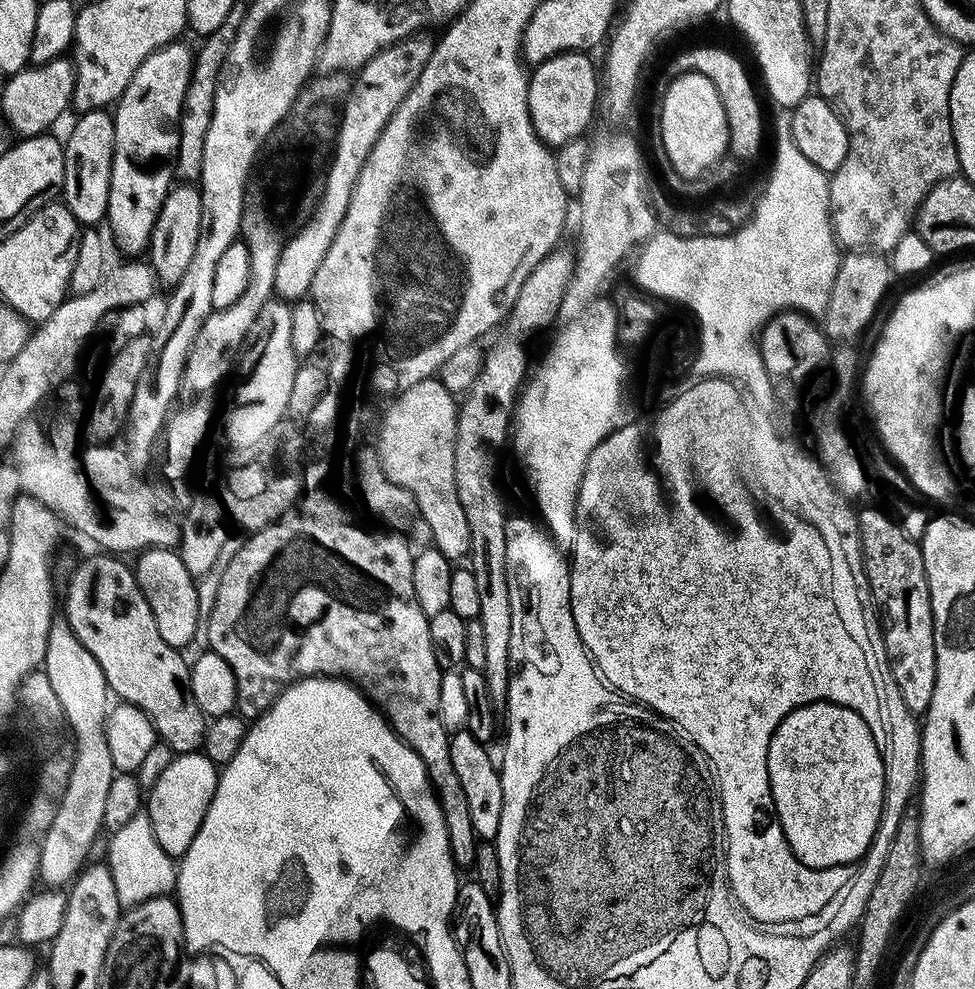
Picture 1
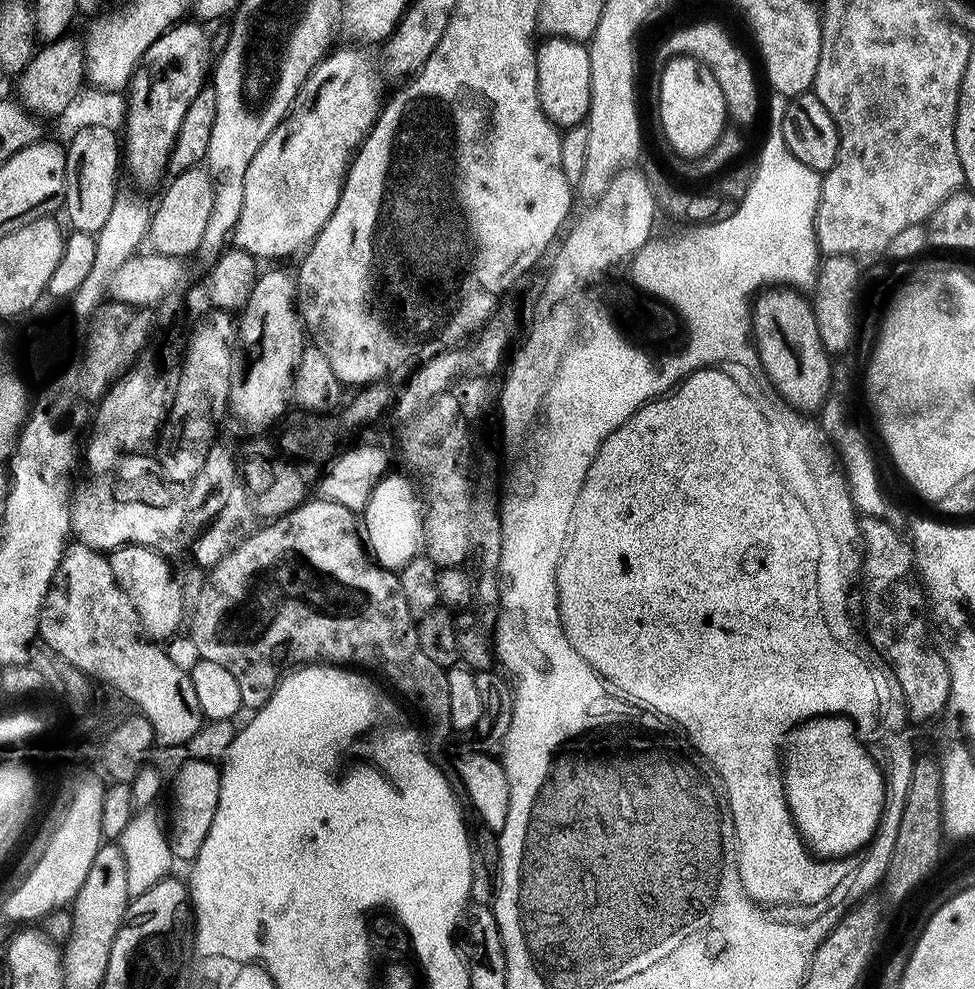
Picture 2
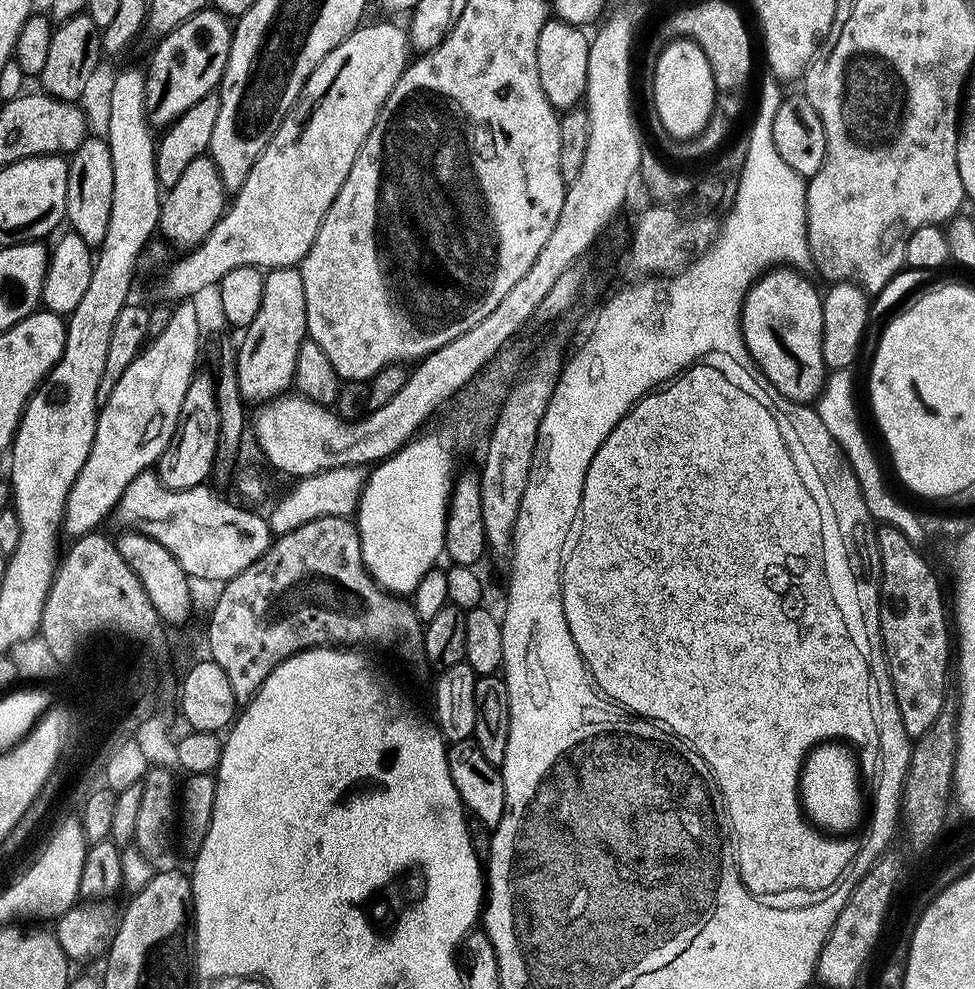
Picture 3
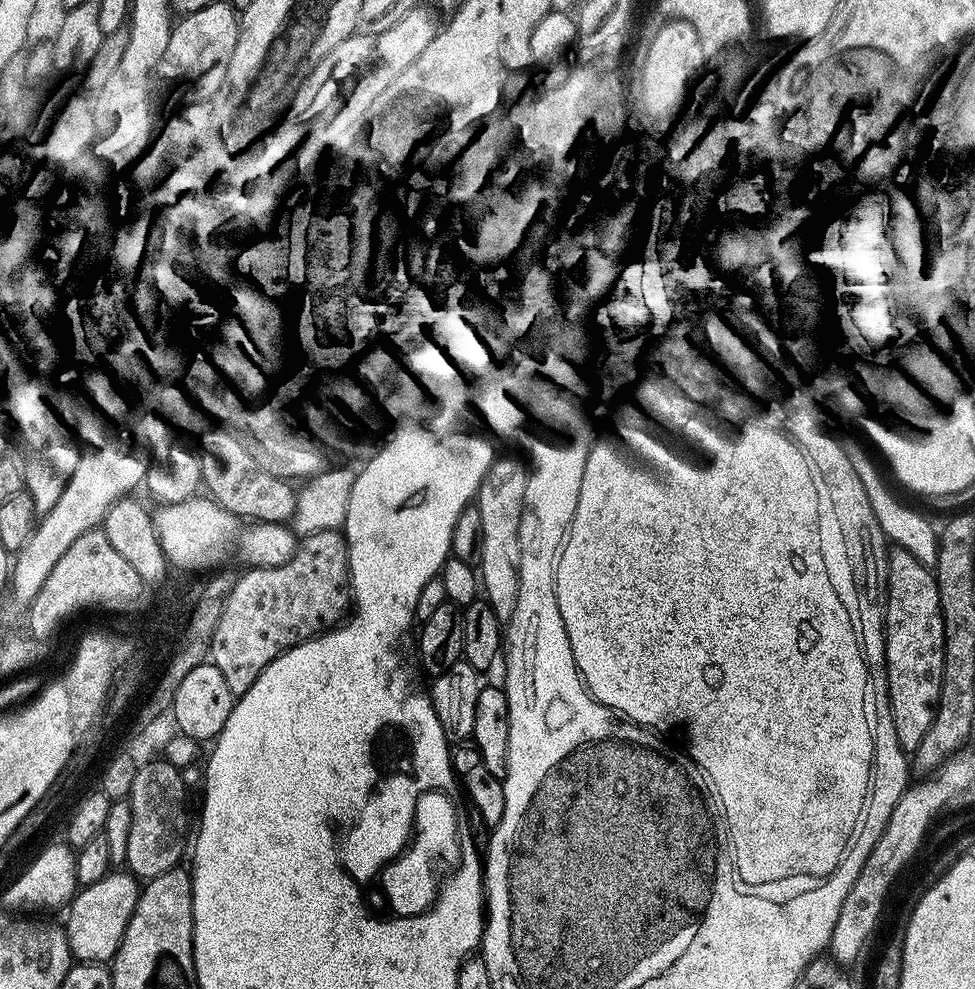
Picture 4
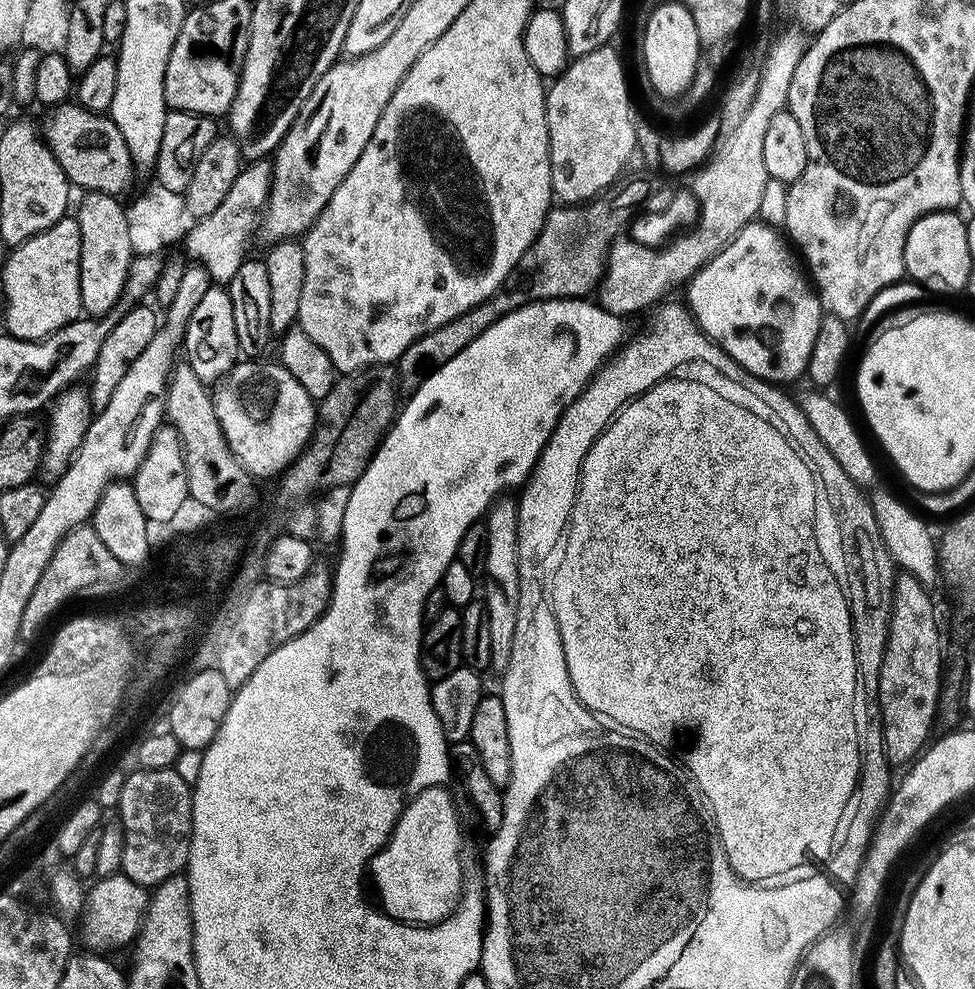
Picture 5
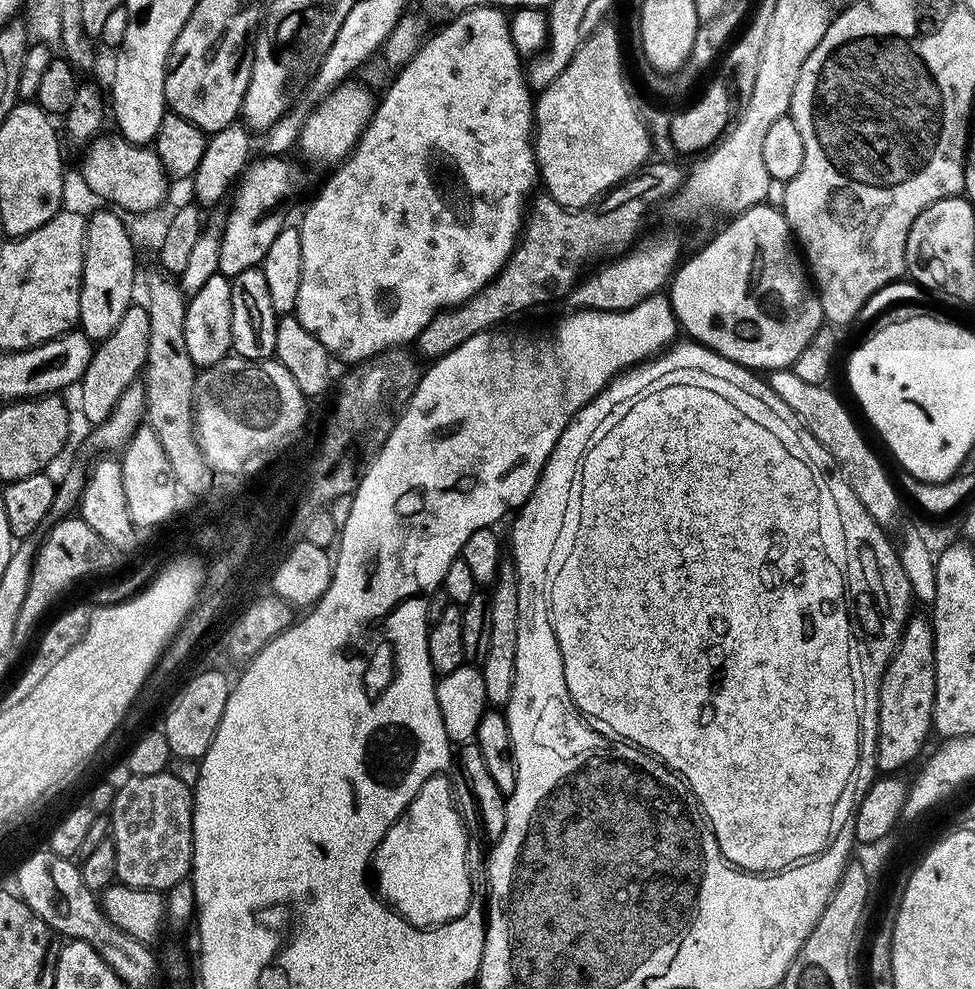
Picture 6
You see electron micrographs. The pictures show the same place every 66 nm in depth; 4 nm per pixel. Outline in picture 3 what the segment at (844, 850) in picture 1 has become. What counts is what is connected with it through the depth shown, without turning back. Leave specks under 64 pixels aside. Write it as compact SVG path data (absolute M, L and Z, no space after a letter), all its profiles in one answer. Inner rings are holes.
M829 742L820 744L808 753L808 757L804 762L804 768L800 773L800 804L806 817L821 831L842 836L861 825L864 809L862 810L862 792L859 789L860 784L859 763L853 751L843 743Z

